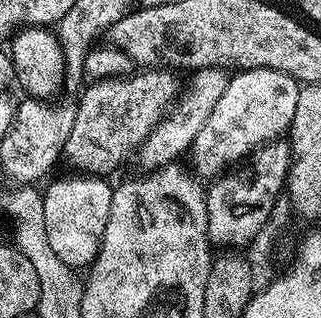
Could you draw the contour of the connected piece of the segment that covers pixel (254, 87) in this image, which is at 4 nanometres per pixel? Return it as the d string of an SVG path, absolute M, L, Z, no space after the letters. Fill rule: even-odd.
M258 68L235 72L224 86L224 92L218 97L210 117L206 117L206 121L200 126L198 137L192 142L190 151L191 154L196 154L195 170L201 176L219 176L225 169L247 159L257 147L272 139L281 138L291 128L300 89L301 84L297 80L277 70Z

